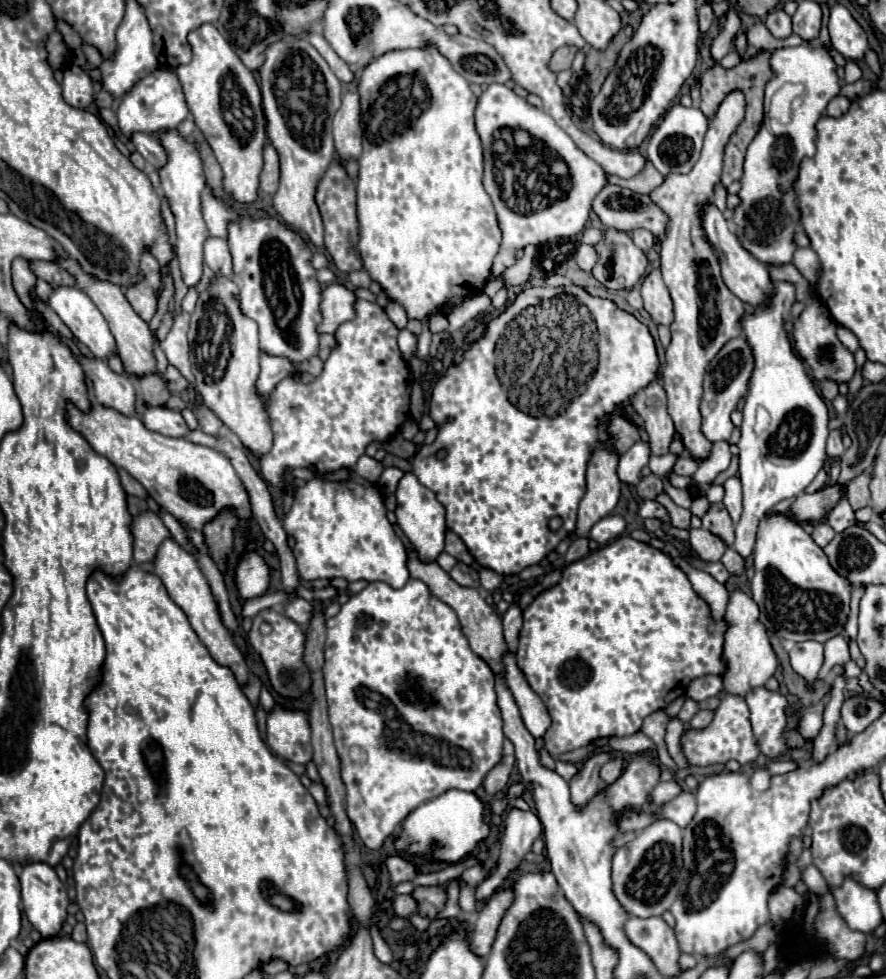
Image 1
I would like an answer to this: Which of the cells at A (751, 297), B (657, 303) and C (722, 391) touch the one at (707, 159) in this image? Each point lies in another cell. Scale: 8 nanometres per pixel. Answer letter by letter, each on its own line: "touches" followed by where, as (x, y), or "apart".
A: touches (716, 256)
B: touches (668, 292)
C: touches (702, 389)

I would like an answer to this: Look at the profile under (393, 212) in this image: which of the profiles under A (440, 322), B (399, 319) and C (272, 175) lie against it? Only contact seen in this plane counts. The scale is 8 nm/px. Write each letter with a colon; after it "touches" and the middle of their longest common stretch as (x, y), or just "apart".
A: touches (437, 313)
B: touches (401, 307)
C: apart

